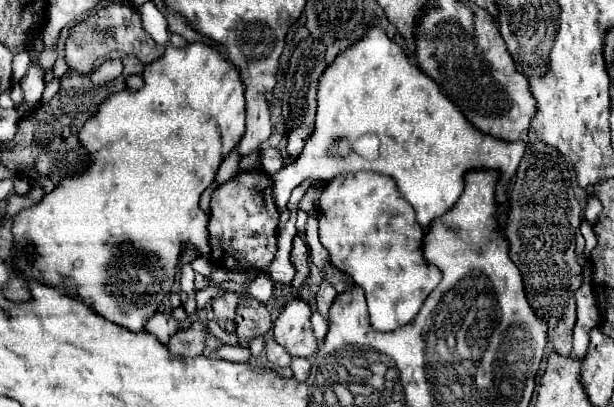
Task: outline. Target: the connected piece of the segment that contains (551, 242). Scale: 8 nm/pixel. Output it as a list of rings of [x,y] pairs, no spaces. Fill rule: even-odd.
[[[532,142],[514,176],[504,234],[510,242],[510,260],[522,272],[534,314],[548,324],[548,340],[554,350],[566,356],[572,352],[572,328],[576,324],[574,292],[582,286],[582,268],[574,254],[580,220],[582,210],[574,194],[574,174],[566,158],[552,146]]]

